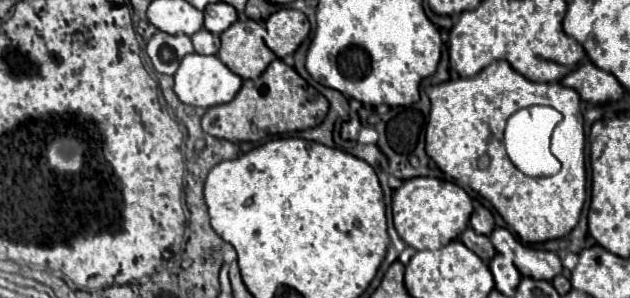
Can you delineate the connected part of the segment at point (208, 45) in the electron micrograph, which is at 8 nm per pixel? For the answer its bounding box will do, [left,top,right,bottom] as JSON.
[191,29,221,55]

